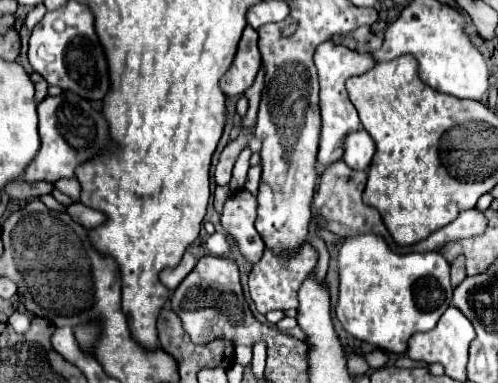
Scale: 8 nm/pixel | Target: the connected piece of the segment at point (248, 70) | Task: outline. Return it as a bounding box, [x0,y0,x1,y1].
[220,25,262,97]

